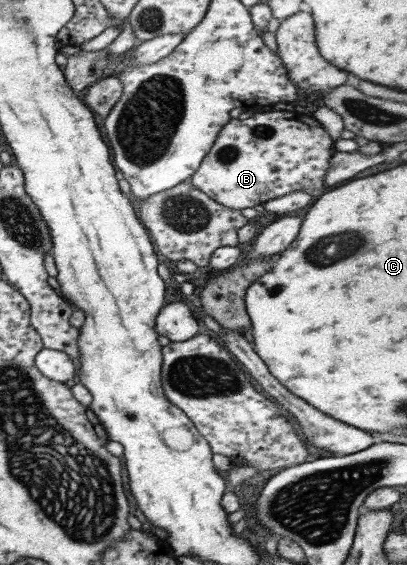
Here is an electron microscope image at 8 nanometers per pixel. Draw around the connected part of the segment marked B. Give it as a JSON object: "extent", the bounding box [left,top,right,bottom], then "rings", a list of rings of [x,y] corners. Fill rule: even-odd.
{"extent":[188,110,335,210],"rings":[[[302,110],[254,112],[243,120],[230,119],[216,135],[213,145],[200,161],[198,168],[188,178],[188,182],[206,194],[207,198],[232,210],[252,208],[256,204],[279,198],[293,190],[304,190],[313,196],[324,188],[324,177],[330,157],[335,152],[333,140],[322,125]]]}

